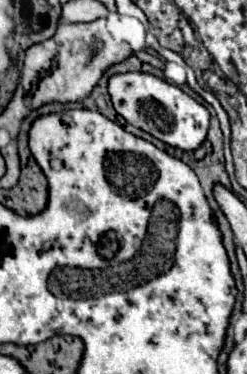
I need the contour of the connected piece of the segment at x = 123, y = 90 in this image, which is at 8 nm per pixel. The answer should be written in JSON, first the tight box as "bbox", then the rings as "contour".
{"bbox":[107,72,209,150],"contour":[[[125,72],[115,74],[107,82],[109,96],[117,114],[121,114],[129,124],[149,132],[157,140],[181,148],[195,150],[207,136],[209,112],[197,100],[187,96],[179,86],[173,86],[147,72]]]}

